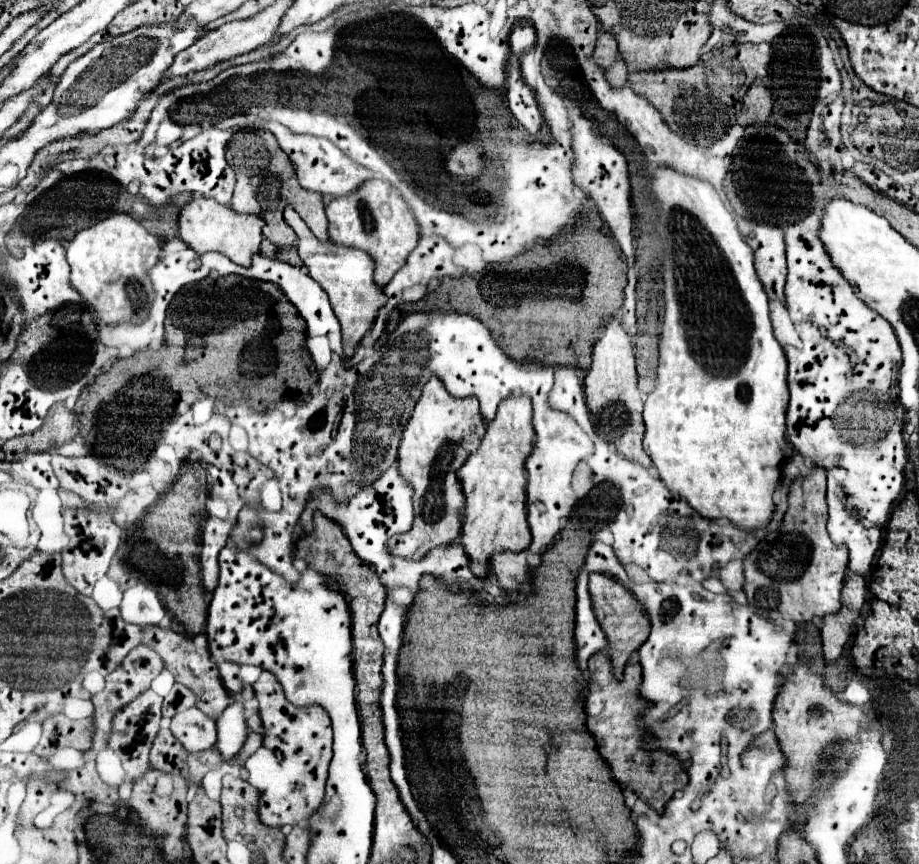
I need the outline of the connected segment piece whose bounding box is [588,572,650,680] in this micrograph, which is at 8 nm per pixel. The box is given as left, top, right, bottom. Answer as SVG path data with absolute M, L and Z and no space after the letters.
M592 572L588 588L590 588L592 602L594 602L596 618L598 618L600 626L602 626L606 638L608 638L608 644L610 644L610 660L612 660L612 666L614 666L614 676L618 680L622 680L624 666L626 666L628 658L632 656L634 650L638 650L646 642L646 638L650 634L650 618L646 616L646 610L634 598L634 594L608 574Z

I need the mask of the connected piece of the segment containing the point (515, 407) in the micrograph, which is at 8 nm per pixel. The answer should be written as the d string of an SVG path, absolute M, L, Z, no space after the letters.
M526 394L510 396L498 406L496 418L488 422L488 430L478 450L468 458L458 472L460 484L466 496L462 544L470 558L470 568L478 576L486 576L488 560L498 548L514 552L524 550L532 536L526 522L526 468L524 462L534 444L532 426L532 402Z

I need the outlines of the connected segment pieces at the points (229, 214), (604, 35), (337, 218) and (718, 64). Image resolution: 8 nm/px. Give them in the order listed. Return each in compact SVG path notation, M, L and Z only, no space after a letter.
M194 196L186 206L182 206L178 226L180 226L180 238L198 254L214 250L226 254L232 262L240 266L250 266L252 256L260 248L264 220L256 214L238 214L230 206L218 204L214 198Z
M600 32L598 34L598 42L596 42L596 50L594 50L594 60L602 70L608 70L612 66L612 62L618 58L618 44L612 38L610 32Z
M366 180L366 184L350 192L350 196L328 200L326 216L330 240L370 252L376 262L374 280L378 286L386 286L392 280L420 240L420 230L408 202L386 180Z
M732 44L724 48L714 48L690 68L666 68L660 72L630 72L628 84L634 92L646 96L654 104L668 126L686 138L692 138L698 144L710 146L722 134L728 132L734 118L742 108L742 98L748 86L768 74L770 62L770 44Z

